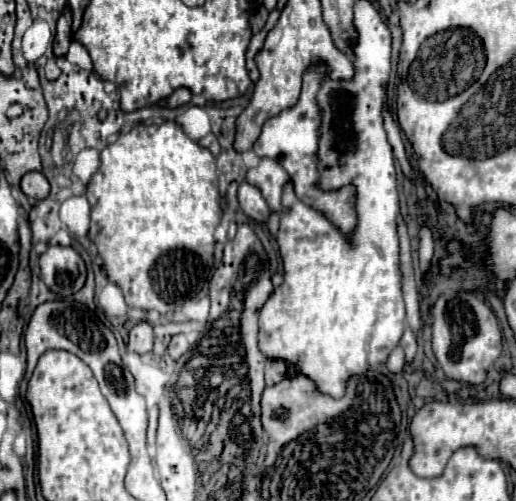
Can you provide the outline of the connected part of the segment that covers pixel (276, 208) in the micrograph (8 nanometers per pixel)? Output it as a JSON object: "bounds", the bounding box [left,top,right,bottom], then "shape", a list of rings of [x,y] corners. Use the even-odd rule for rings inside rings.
{"bounds":[247,159,289,213],"shape":[[[261,159],[255,169],[249,169],[247,183],[257,187],[273,213],[281,211],[281,195],[285,183],[289,183],[287,171],[273,159]]]}

